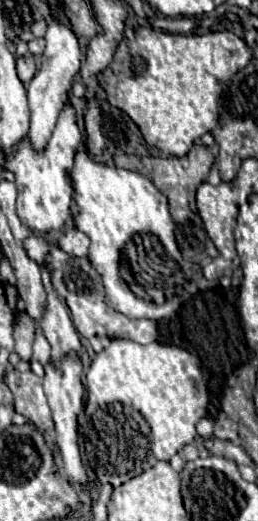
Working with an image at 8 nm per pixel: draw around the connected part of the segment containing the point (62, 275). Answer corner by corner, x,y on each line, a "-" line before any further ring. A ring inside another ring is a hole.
31,235
23,241
25,253
29,259
33,259
39,267
43,263
49,265
51,271
51,281
61,299
65,299
67,307
71,309
71,321
79,335
91,339
93,335
107,335
107,337
121,337
121,339
131,339
137,343
153,343
157,339
157,325
155,321
149,319
127,319
125,315
119,315
119,311
107,307
105,303
105,291
103,283
99,279
99,273
91,267
87,257
71,257
63,253
57,245
47,243
39,235

